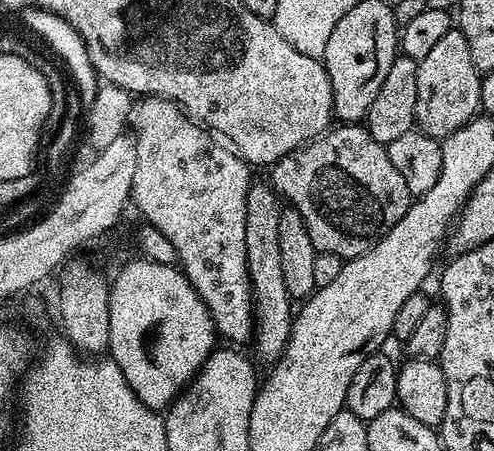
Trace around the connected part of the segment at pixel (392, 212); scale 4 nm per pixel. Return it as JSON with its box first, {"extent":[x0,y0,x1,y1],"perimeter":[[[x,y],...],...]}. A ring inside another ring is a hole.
{"extent":[268,125,412,259],"perimeter":[[[334,125],[325,133],[318,136],[317,139],[311,139],[309,143],[303,143],[301,147],[296,148],[291,155],[285,155],[284,158],[278,160],[269,168],[270,176],[268,182],[279,196],[289,206],[294,207],[299,213],[300,217],[304,217],[304,225],[308,229],[308,237],[312,237],[312,245],[317,252],[336,253],[343,259],[355,259],[357,255],[362,255],[368,249],[375,247],[377,243],[392,229],[392,225],[396,225],[396,221],[400,221],[400,217],[404,217],[404,213],[410,207],[412,196],[408,185],[404,185],[404,177],[400,177],[400,172],[396,169],[396,165],[392,165],[392,161],[388,161],[388,153],[385,146],[376,141],[376,137],[372,137],[372,133],[368,133],[365,126],[362,125]]]}

